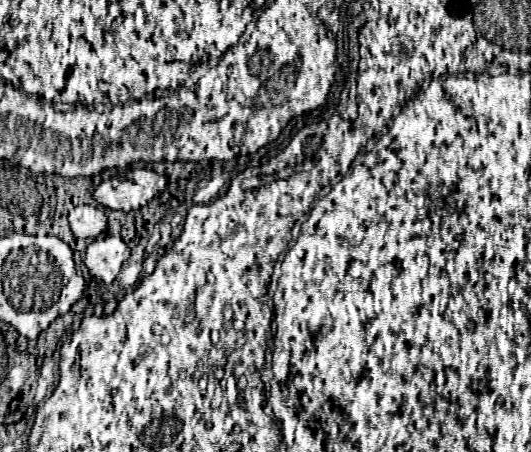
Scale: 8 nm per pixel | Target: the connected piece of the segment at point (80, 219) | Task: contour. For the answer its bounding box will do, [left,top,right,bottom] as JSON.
[69,206,107,238]

